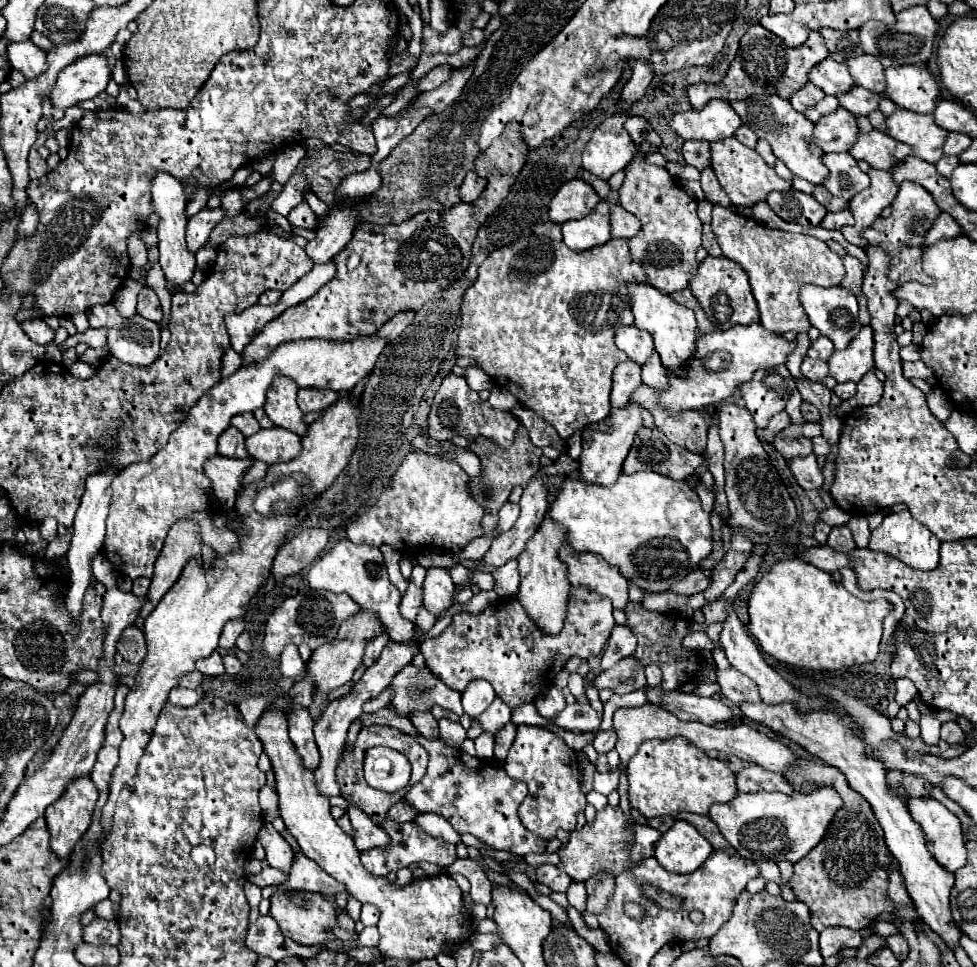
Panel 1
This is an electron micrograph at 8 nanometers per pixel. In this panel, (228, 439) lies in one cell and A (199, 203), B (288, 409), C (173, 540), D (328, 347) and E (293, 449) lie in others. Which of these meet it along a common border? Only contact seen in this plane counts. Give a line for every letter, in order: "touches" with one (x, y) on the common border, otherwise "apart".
A: apart
B: apart
C: apart
D: touches (218, 438)
E: touches (247, 449)

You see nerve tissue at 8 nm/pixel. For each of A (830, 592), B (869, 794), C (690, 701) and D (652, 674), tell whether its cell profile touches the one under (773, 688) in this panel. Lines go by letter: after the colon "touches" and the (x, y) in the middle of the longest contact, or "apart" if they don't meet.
A: touches (754, 640)
B: touches (788, 701)
C: apart
D: apart

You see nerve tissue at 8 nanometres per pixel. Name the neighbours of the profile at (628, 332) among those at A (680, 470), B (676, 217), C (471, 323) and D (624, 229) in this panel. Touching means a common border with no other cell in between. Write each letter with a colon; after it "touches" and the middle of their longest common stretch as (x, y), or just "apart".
A: apart
B: apart
C: touches (614, 340)
D: apart

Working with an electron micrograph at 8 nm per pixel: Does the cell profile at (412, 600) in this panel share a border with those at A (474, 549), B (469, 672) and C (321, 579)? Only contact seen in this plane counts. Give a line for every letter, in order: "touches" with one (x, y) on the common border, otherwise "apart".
A: apart
B: apart
C: touches (400, 612)

